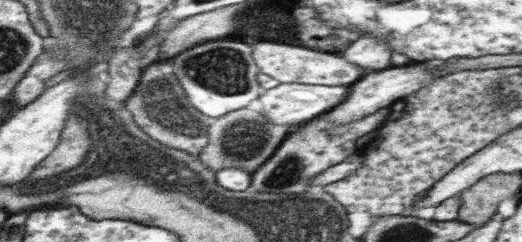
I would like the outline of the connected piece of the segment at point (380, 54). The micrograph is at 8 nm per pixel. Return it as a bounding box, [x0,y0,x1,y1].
[342,37,392,69]

